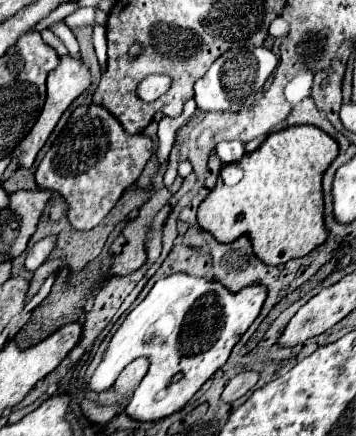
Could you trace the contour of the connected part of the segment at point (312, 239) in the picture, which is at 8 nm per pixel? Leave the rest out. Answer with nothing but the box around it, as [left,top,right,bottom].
[197,125,339,265]

